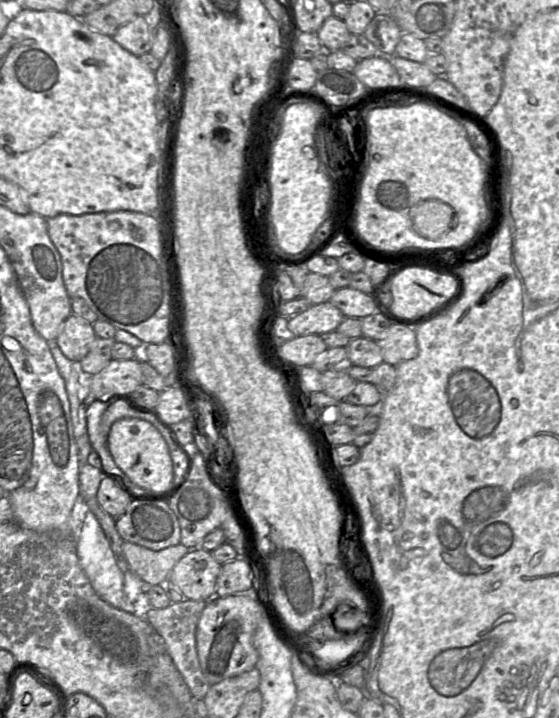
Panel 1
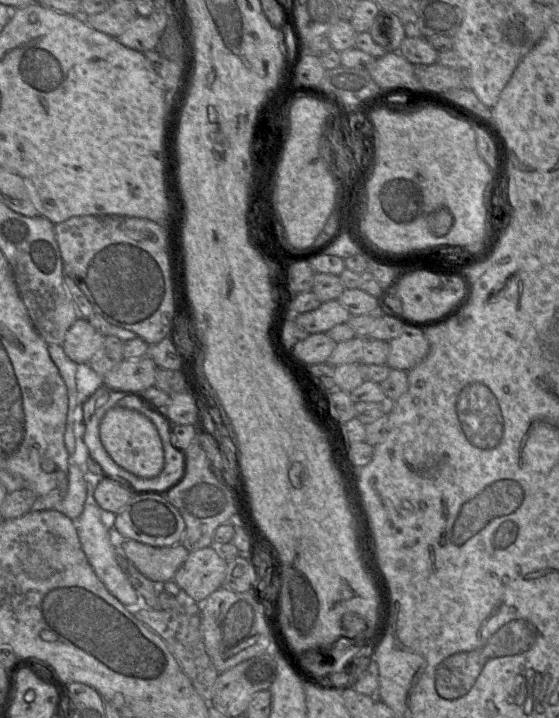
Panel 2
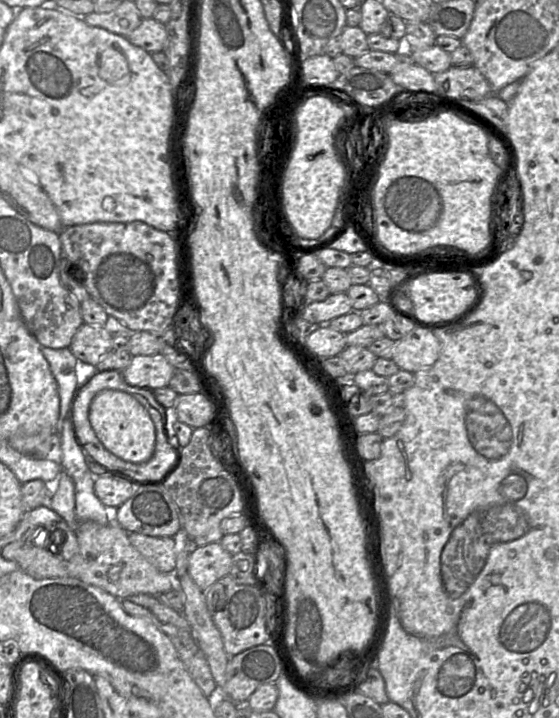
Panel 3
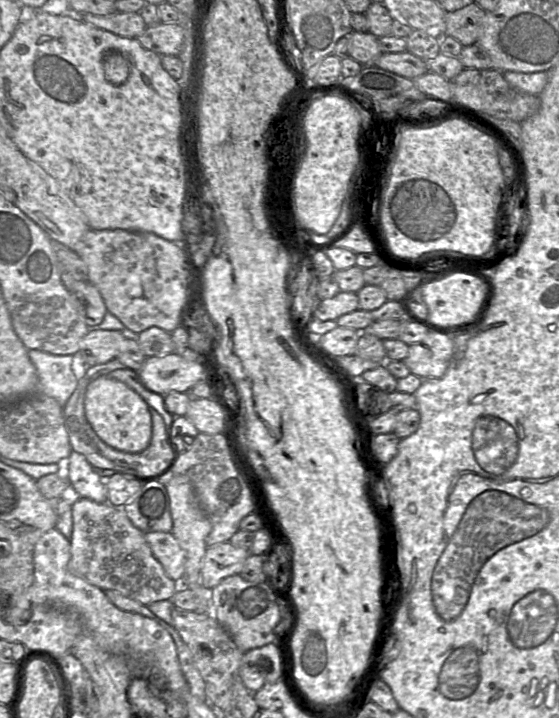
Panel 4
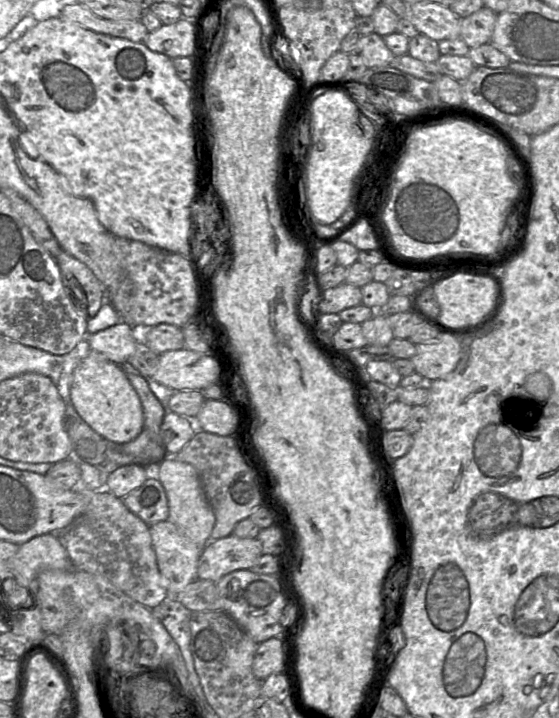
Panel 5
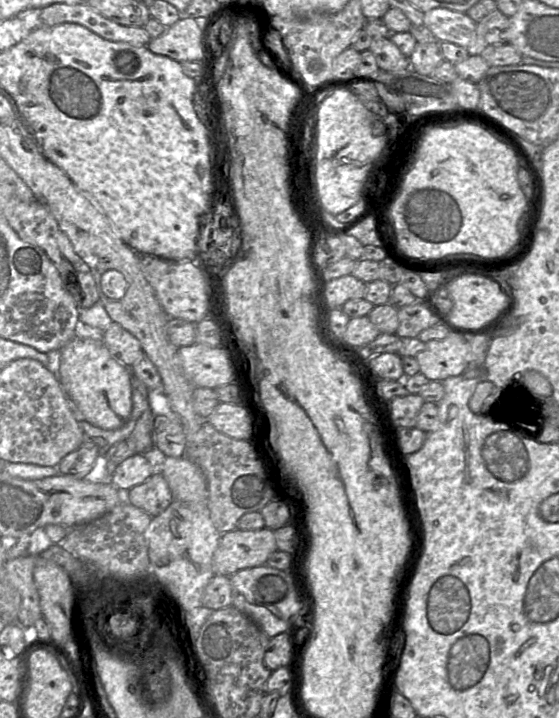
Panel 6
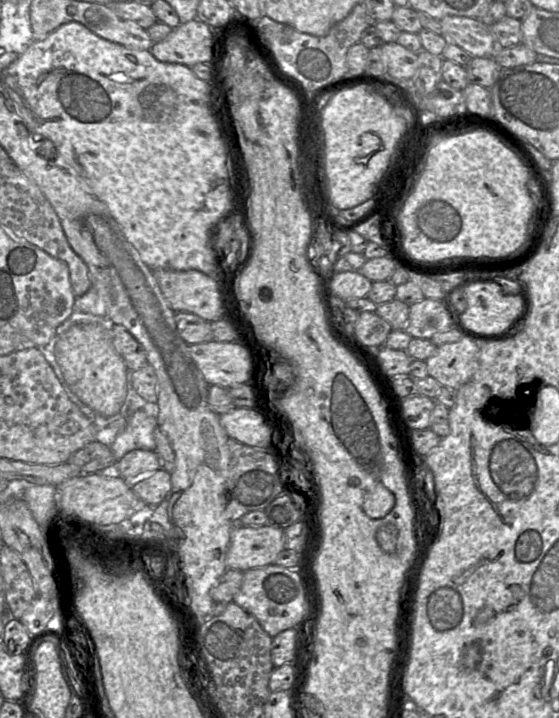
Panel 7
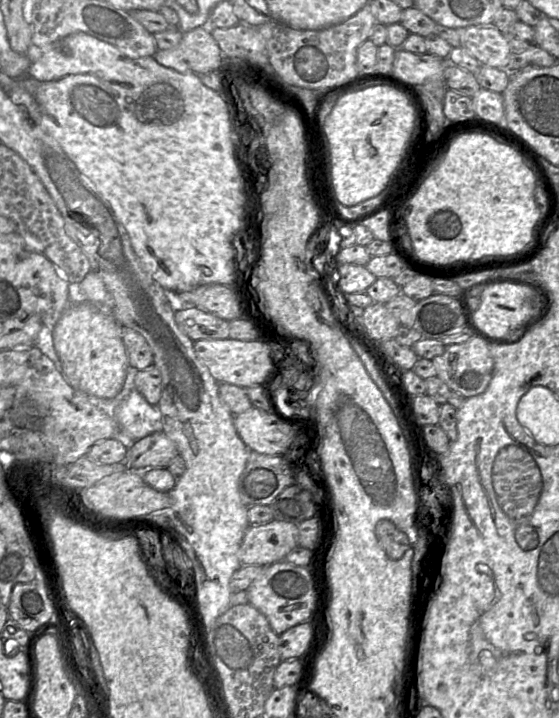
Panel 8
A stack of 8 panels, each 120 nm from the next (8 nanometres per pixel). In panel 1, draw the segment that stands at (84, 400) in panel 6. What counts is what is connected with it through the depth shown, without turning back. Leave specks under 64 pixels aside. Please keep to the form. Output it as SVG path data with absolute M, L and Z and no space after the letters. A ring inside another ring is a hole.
M139 418L115 421L108 433L107 445L115 464L135 488L155 495L166 495L175 487L168 445L159 430L150 422Z

